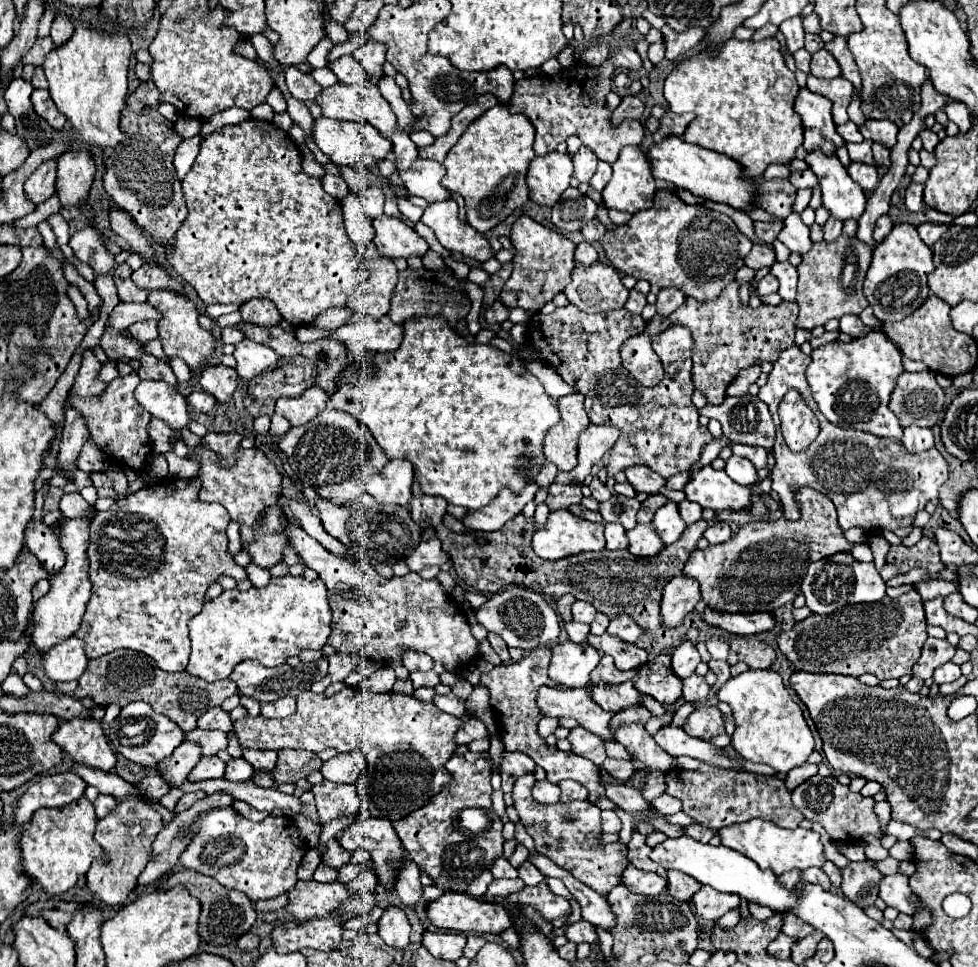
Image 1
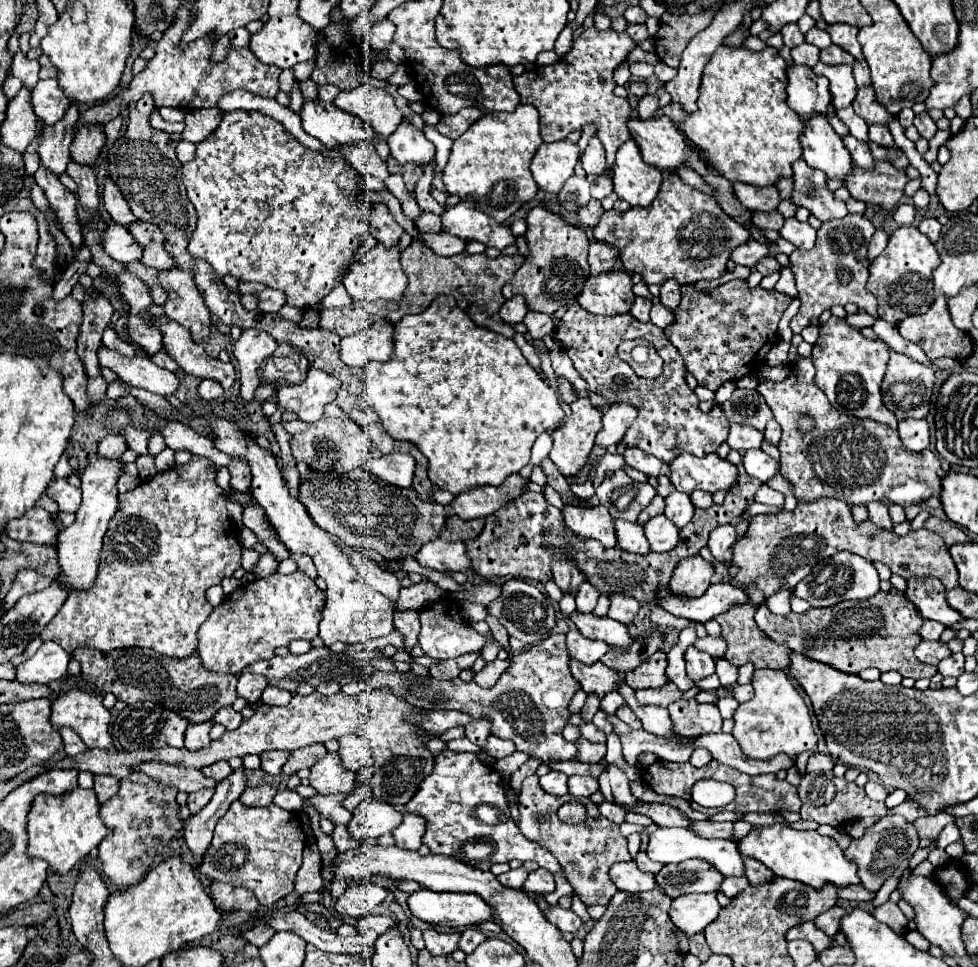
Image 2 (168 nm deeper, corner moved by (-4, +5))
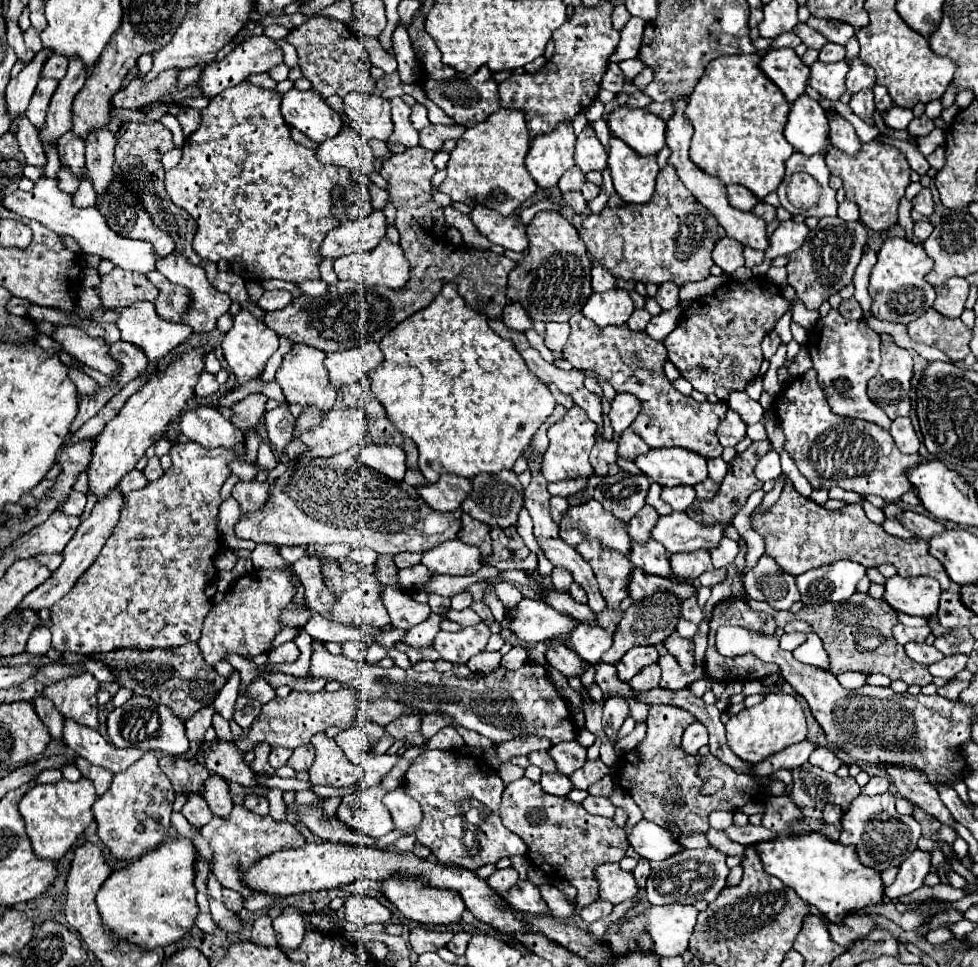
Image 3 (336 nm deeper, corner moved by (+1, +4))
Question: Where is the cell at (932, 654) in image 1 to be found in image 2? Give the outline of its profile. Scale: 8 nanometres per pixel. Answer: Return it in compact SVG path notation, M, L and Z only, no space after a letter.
M919 642L915 648L915 656L925 664L939 664L943 658L951 654L949 646L943 642Z

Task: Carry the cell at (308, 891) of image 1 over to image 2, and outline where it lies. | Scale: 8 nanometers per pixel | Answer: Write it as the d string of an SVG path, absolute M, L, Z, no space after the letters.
M361 882L361 884L351 884L345 894L335 902L335 910L341 916L353 916L353 918L363 918L387 898L387 890L379 884L373 882Z

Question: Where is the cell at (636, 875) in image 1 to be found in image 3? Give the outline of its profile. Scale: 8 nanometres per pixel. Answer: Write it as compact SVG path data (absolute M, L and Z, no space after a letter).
M604 863L594 869L594 875L600 883L600 899L610 903L622 903L634 899L640 893L640 887L634 879L634 873L620 869L618 863Z

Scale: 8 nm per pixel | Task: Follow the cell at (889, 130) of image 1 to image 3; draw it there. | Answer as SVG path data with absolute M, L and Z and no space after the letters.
M854 59L850 63L850 71L846 75L846 89L850 91L850 95L862 91L862 89L874 89L876 81L874 81L874 73L870 73L870 69L866 69L866 65L862 65L862 61Z

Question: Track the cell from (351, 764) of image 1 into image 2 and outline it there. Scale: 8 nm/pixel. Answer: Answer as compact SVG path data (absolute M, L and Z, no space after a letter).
M343 736L339 740L339 744L341 744L339 756L341 756L345 768L359 772L359 768L373 764L369 742L363 740L361 736Z

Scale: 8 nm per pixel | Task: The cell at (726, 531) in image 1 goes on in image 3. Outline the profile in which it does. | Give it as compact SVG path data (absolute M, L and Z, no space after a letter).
M722 537L720 543L716 547L712 547L712 549L708 549L708 551L710 551L710 557L712 557L714 567L720 569L720 567L726 567L728 563L732 563L740 549L738 549L738 543L736 541L732 541L728 537Z

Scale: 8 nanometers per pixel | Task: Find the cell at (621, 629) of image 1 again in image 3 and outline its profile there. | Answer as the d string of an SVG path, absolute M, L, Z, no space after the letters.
M584 541L576 547L576 551L590 563L598 577L600 593L606 599L610 611L616 611L618 605L628 597L628 579L632 565L626 555L610 549L602 549L596 541Z

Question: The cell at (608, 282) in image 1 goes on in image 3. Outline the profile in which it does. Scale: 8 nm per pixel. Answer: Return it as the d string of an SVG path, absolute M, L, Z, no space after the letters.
M610 289L604 293L592 293L586 299L582 313L598 323L600 327L606 325L622 325L628 321L630 313L634 311L634 303L624 289Z

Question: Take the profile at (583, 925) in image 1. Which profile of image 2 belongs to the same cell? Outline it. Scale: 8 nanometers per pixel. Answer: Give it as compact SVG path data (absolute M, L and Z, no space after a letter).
M549 906L543 914L561 932L577 932L581 928L581 924L583 924L581 918L573 910L563 910L561 906Z

